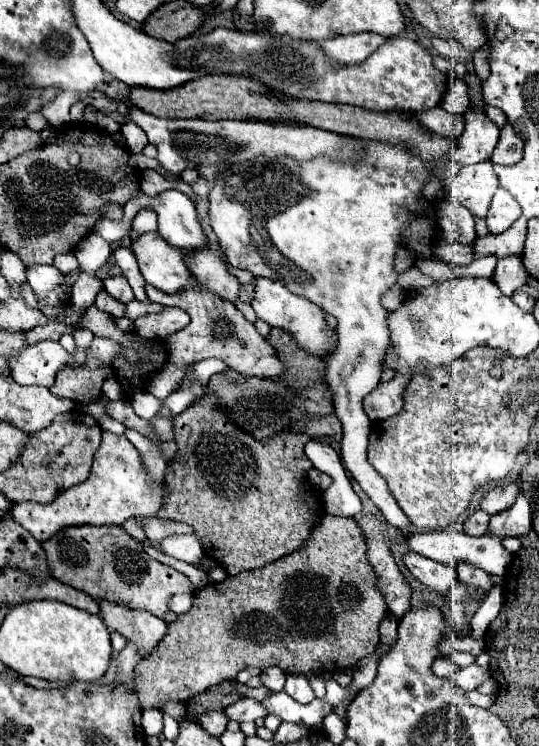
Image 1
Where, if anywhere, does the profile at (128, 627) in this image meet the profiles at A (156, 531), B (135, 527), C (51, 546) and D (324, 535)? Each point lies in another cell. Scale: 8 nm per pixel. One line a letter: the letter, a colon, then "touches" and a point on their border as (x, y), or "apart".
A: apart
B: apart
C: touches (132, 607)
D: touches (157, 643)

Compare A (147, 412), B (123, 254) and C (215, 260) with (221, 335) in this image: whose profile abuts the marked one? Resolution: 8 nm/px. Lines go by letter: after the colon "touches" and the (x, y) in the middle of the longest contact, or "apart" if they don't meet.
A: touches (154, 396)
B: touches (145, 291)
C: touches (210, 290)

